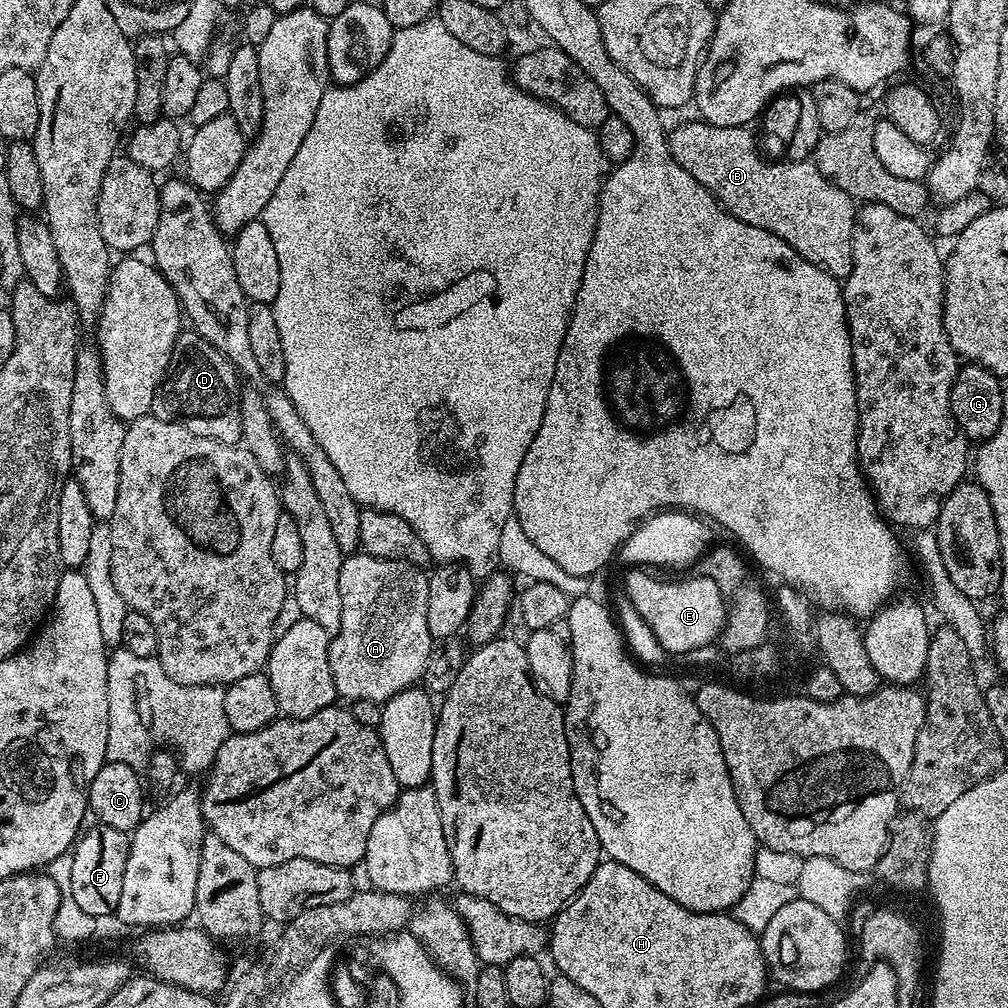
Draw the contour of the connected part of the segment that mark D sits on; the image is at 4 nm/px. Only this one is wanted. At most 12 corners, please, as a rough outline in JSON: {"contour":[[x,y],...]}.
{"contour":[[195,330],[174,342],[151,415],[240,444],[242,380]]}

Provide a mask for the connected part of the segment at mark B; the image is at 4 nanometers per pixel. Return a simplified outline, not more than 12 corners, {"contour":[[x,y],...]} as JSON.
{"contour":[[702,118],[668,149],[725,212],[832,276],[857,201],[808,160],[740,148]]}

